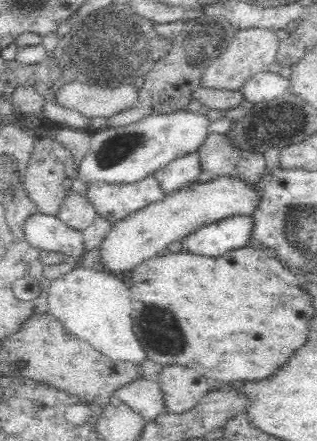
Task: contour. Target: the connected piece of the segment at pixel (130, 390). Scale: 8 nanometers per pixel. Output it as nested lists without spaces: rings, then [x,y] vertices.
[[[141,378],[133,384],[127,384],[114,393],[123,403],[134,409],[146,420],[165,413],[165,398],[156,380]]]

